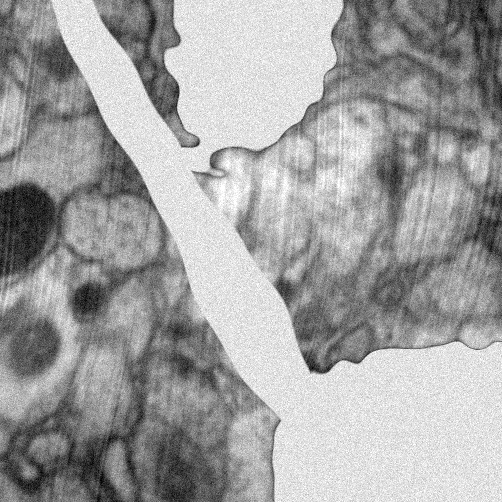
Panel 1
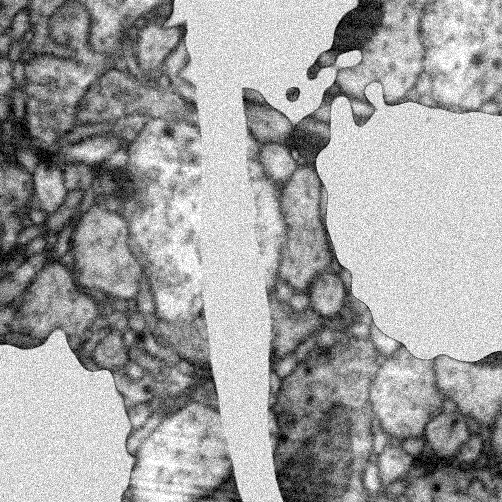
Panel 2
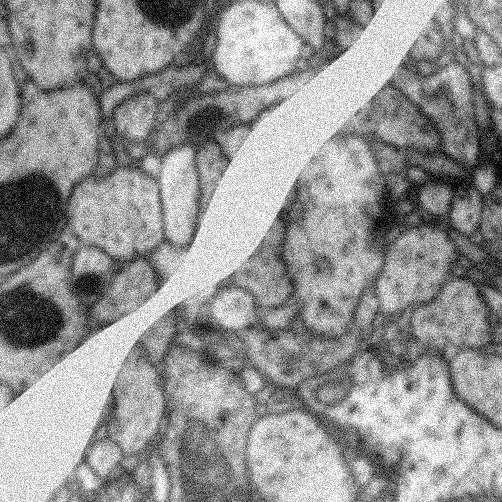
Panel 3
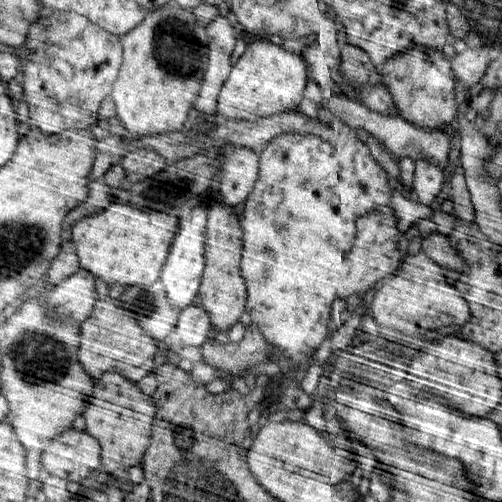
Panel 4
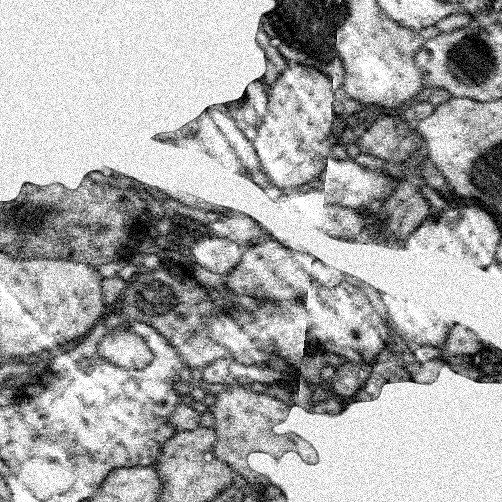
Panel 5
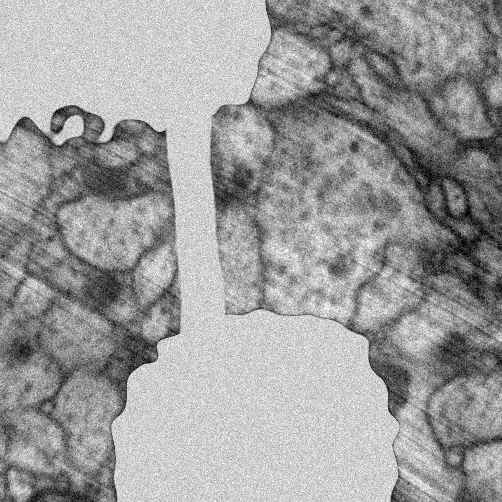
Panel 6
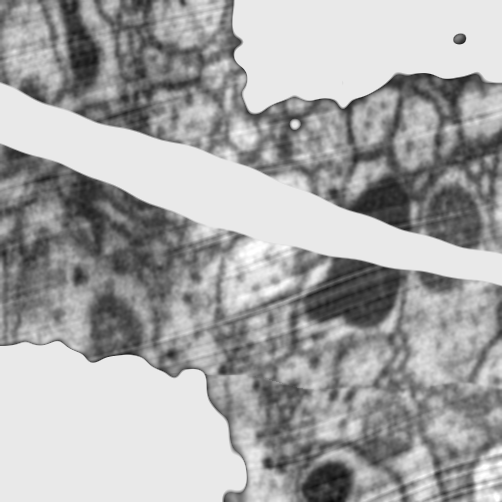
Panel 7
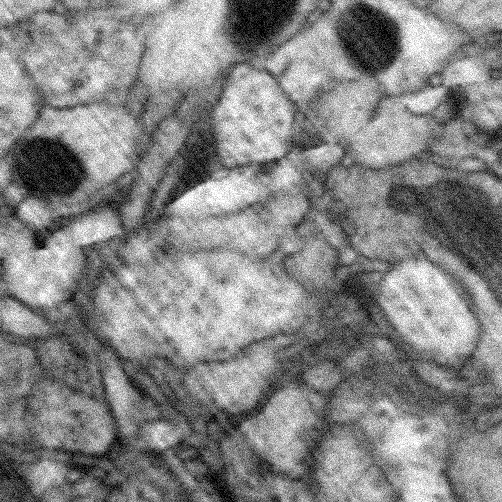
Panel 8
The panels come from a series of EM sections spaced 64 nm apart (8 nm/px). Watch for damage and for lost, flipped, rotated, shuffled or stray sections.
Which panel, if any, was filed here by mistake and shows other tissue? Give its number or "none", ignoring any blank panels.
7

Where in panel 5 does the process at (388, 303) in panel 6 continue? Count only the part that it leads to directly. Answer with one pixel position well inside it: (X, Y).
(262, 439)

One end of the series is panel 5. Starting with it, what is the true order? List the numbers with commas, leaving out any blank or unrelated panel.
5, 1, 3, 2, 8, 4, 6

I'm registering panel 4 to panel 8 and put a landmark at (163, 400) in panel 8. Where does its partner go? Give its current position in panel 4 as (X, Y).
(397, 175)

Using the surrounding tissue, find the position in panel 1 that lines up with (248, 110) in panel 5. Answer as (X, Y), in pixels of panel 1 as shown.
(104, 279)

